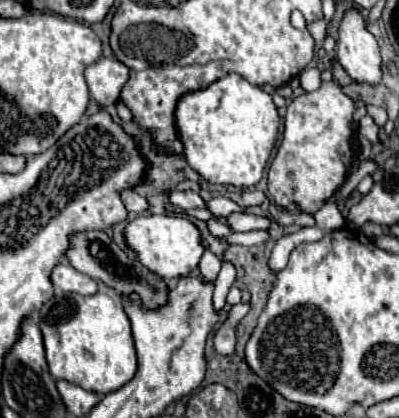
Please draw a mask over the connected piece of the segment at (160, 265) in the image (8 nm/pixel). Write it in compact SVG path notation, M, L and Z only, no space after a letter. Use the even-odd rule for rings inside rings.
M139 215L123 229L123 241L131 251L137 253L141 265L161 279L187 277L203 255L199 229L187 217L179 215Z

